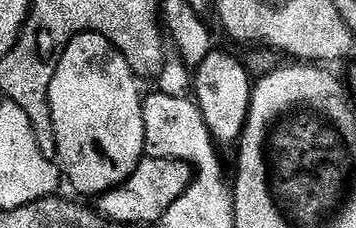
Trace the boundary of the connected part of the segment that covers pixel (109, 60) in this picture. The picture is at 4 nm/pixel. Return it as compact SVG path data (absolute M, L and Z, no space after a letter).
M79 32L79 34L70 42L65 50L60 64L57 66L56 76L53 78L51 88L51 123L56 124L56 134L60 138L60 152L64 155L64 160L68 163L68 172L66 168L66 176L72 179L72 184L80 192L96 192L95 194L103 194L109 192L112 188L118 188L121 184L126 183L136 172L141 160L146 156L147 126L144 124L144 102L145 97L140 94L140 80L137 69L131 60L116 47L115 43L109 37L103 36L100 32Z

